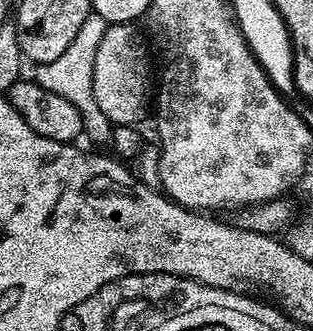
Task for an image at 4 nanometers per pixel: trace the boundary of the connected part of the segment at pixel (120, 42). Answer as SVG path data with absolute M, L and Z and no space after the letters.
M114 22L112 24L106 25L104 27L105 31L101 34L101 39L95 43L95 76L93 77L93 89L91 91L91 99L93 98L93 102L97 105L97 110L102 114L103 117L109 121L109 124L113 126L137 126L141 124L141 121L145 118L145 113L150 113L151 110L151 82L149 86L149 58L151 62L151 50L147 45L147 38L144 33L141 34L137 31L138 27L136 25L127 23L127 22Z

